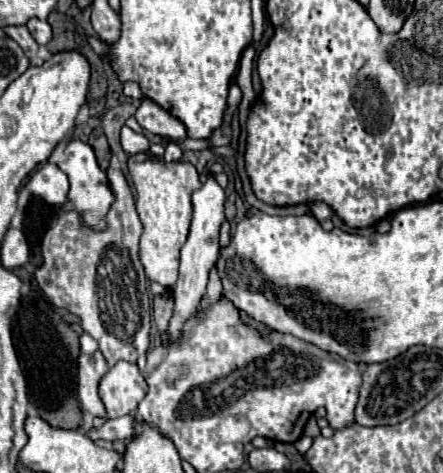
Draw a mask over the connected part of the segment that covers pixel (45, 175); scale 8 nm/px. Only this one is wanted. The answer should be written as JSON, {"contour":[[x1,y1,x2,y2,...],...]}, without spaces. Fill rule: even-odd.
{"contour":[[45,162,43,166,39,166,29,176,29,180,25,184,27,184,27,190,33,196,37,196,37,198,41,198,41,200,45,200,49,204,61,206,67,200,69,178,57,164]]}

